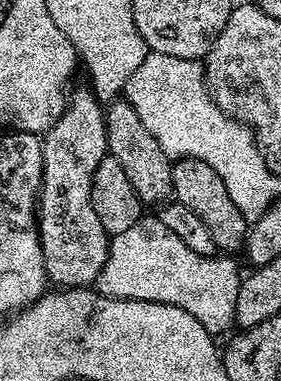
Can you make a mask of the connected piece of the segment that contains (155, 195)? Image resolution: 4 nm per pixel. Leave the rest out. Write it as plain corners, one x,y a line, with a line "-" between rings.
126,99
108,102
105,109
105,134
108,156
119,159
119,167
123,167
142,206
157,207
173,197
173,161
164,153
154,135
147,131

